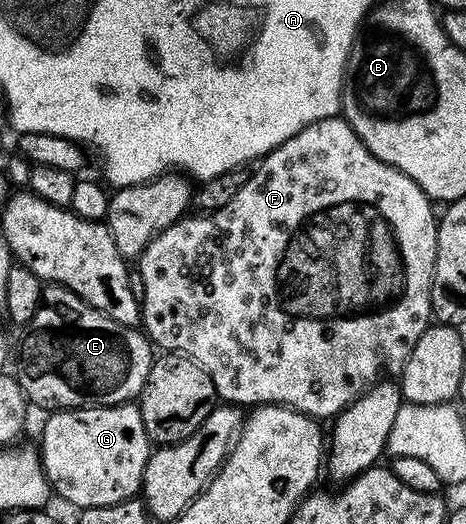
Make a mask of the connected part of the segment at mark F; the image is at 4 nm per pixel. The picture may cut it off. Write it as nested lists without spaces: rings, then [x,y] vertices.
[[[332,117],[311,123],[293,137],[289,137],[289,141],[285,141],[280,147],[274,147],[268,155],[264,155],[262,159],[258,160],[255,169],[255,172],[252,170],[248,174],[245,185],[241,185],[237,197],[233,197],[233,201],[229,201],[229,205],[221,205],[221,209],[210,213],[188,214],[186,217],[178,219],[173,225],[169,225],[169,229],[165,229],[157,237],[153,237],[153,241],[149,241],[149,245],[137,260],[137,269],[145,283],[145,297],[141,302],[141,327],[156,348],[161,347],[159,349],[164,352],[179,352],[180,355],[187,356],[197,366],[200,366],[212,378],[215,394],[224,404],[244,405],[243,403],[251,403],[250,405],[266,405],[277,403],[284,407],[292,407],[292,409],[300,411],[303,415],[310,415],[316,421],[324,421],[323,419],[327,418],[327,420],[330,420],[332,417],[340,415],[353,400],[358,399],[360,395],[364,395],[367,390],[375,386],[384,377],[402,376],[403,366],[407,363],[409,353],[413,353],[413,345],[417,345],[421,333],[425,333],[428,327],[432,326],[431,286],[435,280],[435,258],[437,257],[437,229],[439,228],[437,211],[431,208],[434,207],[432,200],[427,198],[423,190],[408,175],[401,173],[393,165],[382,163],[380,159],[373,157],[373,153],[369,153],[369,149],[361,141],[361,137],[357,137],[355,130],[342,117]]]

